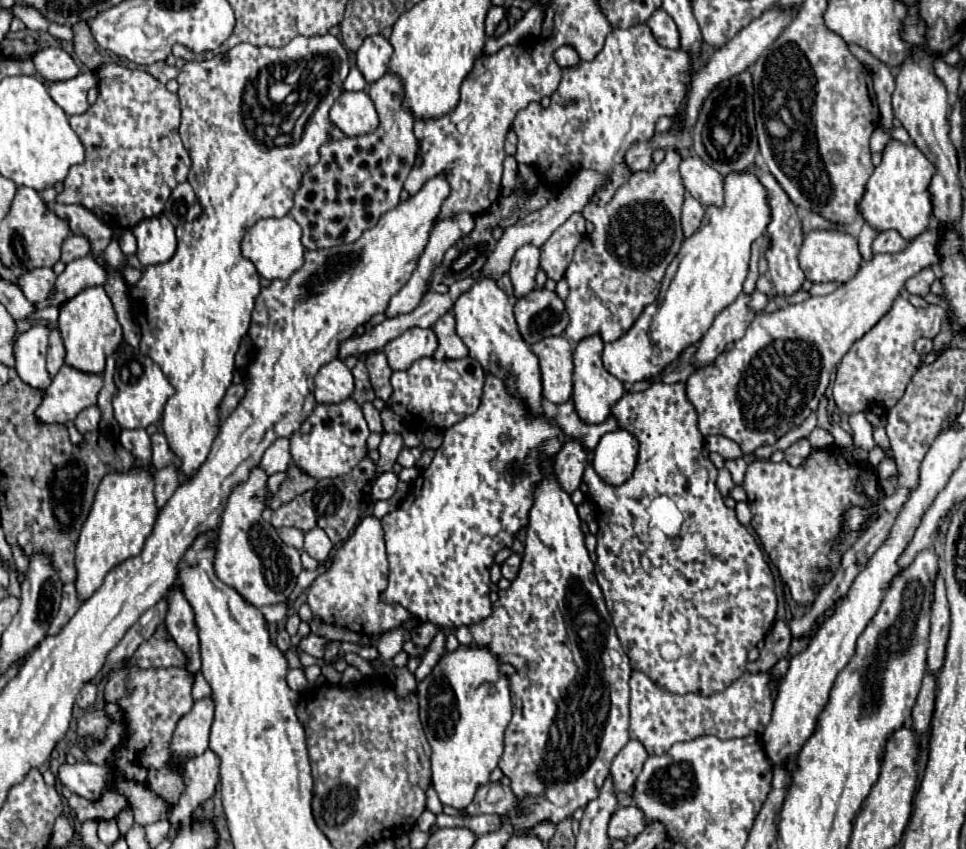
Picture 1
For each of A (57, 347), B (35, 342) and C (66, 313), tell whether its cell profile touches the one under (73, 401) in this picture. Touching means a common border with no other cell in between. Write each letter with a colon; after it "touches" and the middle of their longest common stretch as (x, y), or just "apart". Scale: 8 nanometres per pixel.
A: touches (58, 371)
B: touches (48, 385)
C: touches (82, 371)

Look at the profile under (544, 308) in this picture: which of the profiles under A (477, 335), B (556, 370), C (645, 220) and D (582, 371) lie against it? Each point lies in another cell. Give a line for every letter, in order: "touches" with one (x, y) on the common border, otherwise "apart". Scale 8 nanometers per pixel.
A: touches (517, 326)
B: touches (547, 338)
C: touches (567, 315)
D: apart

